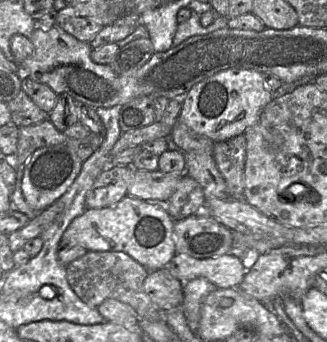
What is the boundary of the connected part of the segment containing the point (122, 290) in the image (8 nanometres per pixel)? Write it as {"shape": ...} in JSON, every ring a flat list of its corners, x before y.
{"shape":[[90,251,66,266,71,289,88,306,98,308,106,299,116,299,130,305,139,321,163,322,162,312,144,291,149,272,128,254,117,251]]}

